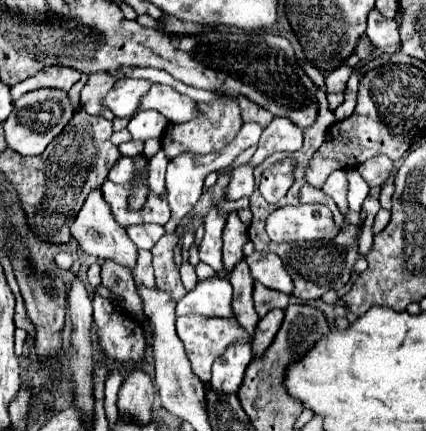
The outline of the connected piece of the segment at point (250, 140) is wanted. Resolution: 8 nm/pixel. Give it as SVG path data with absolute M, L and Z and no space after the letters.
M244 123L240 133L236 135L236 139L222 151L216 151L216 153L208 153L208 155L198 155L198 153L182 153L178 157L174 157L170 163L168 163L168 171L166 171L166 191L168 191L168 203L170 203L171 217L165 225L165 231L172 233L176 229L176 225L192 211L192 207L196 205L196 201L200 199L202 195L202 189L204 189L204 177L210 173L210 171L220 171L224 167L228 167L242 151L246 151L248 147L256 145L258 139L260 139L260 133L262 133L262 127L256 125L256 123Z

